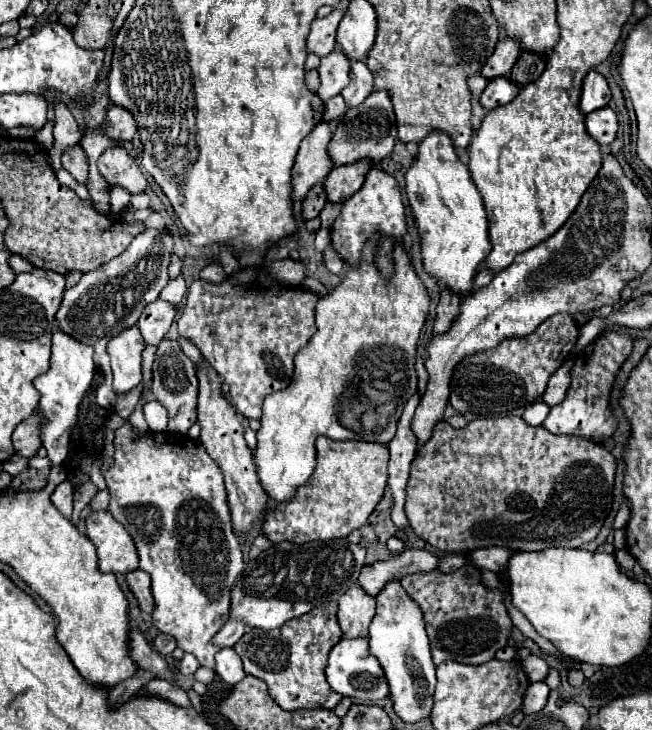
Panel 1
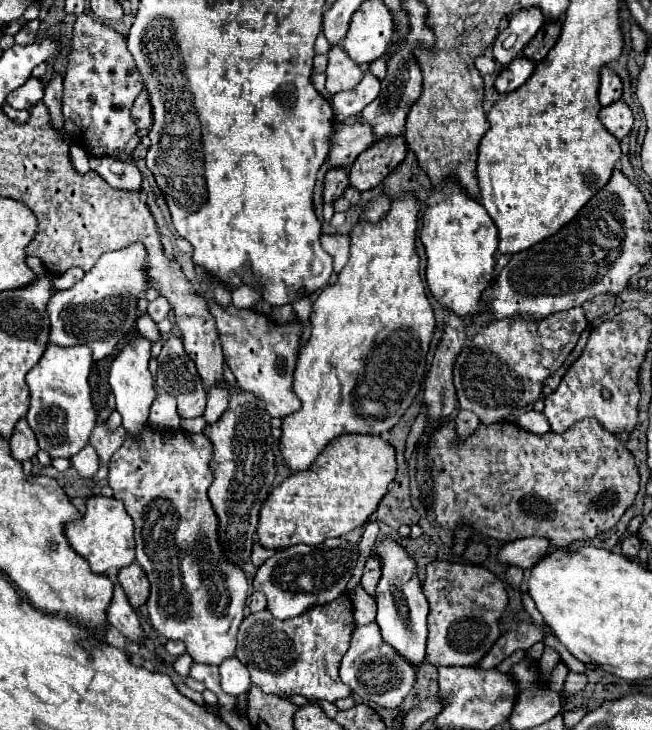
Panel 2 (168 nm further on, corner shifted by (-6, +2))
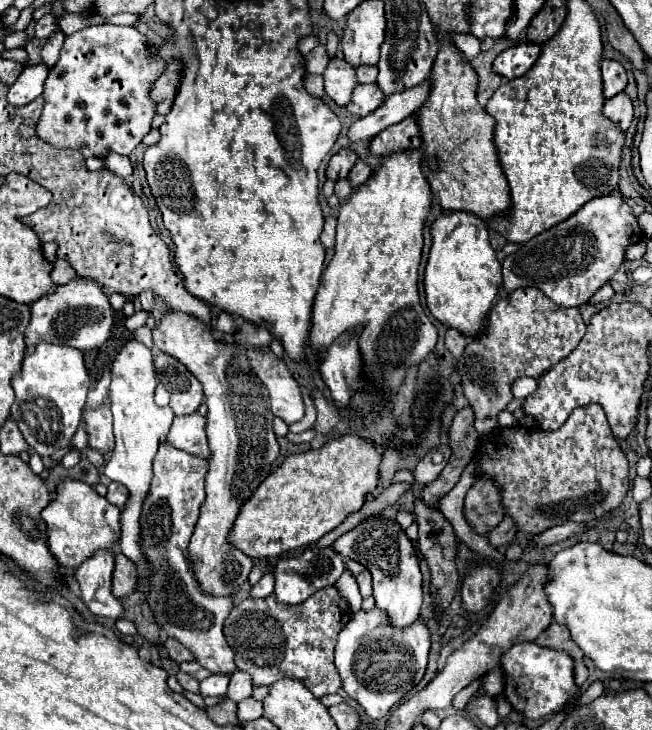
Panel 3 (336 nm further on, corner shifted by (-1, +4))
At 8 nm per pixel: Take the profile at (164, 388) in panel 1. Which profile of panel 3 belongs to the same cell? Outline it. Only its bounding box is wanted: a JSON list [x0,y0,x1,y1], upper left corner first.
[155,352,203,416]

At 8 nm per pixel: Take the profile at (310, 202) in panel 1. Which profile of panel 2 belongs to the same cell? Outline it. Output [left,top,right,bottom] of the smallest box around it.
[324,168,348,204]

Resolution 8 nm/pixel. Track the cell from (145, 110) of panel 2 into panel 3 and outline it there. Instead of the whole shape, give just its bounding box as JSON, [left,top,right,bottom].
[151,60,183,114]

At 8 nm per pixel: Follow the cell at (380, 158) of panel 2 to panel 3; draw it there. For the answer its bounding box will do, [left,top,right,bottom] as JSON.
[371,114,421,154]

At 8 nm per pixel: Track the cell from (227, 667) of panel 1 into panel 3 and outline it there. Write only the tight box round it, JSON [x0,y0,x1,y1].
[199,676,229,696]

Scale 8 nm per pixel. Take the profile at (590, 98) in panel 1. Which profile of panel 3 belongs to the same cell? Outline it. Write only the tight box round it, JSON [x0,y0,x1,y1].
[601,60,627,98]

